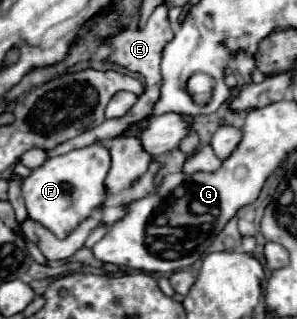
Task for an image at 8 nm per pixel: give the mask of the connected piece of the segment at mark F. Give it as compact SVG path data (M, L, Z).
M99 143L47 159L23 181L23 201L27 205L27 213L57 237L65 237L77 223L87 219L103 203L107 195L103 181L109 167L109 149Z

